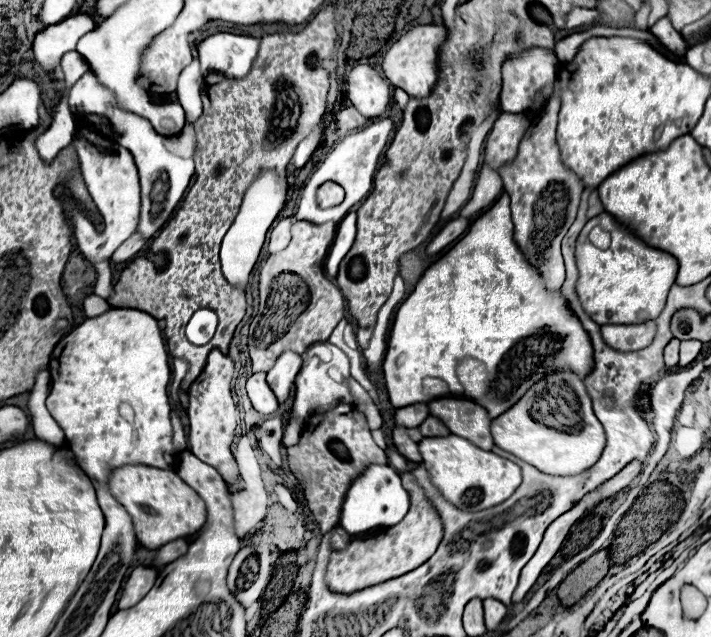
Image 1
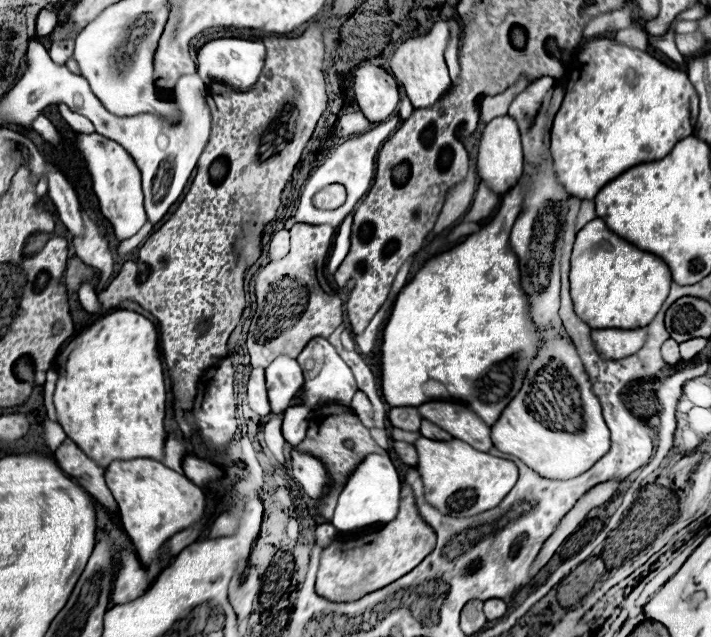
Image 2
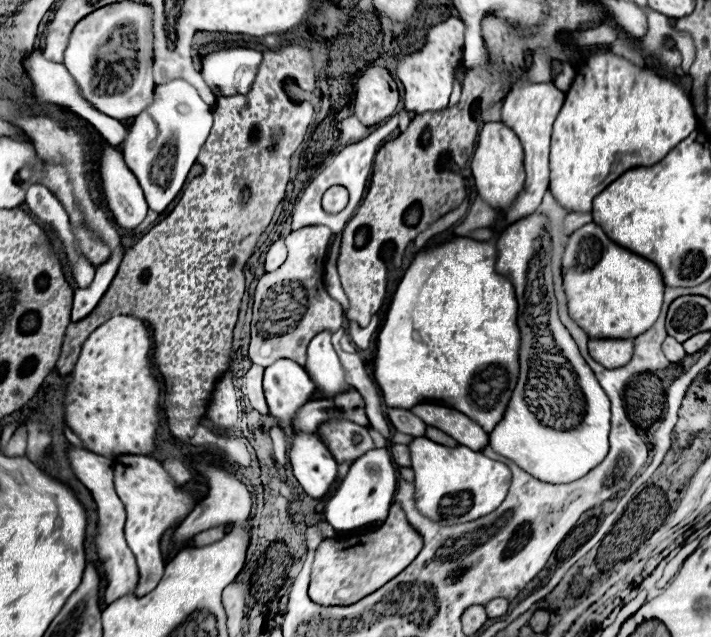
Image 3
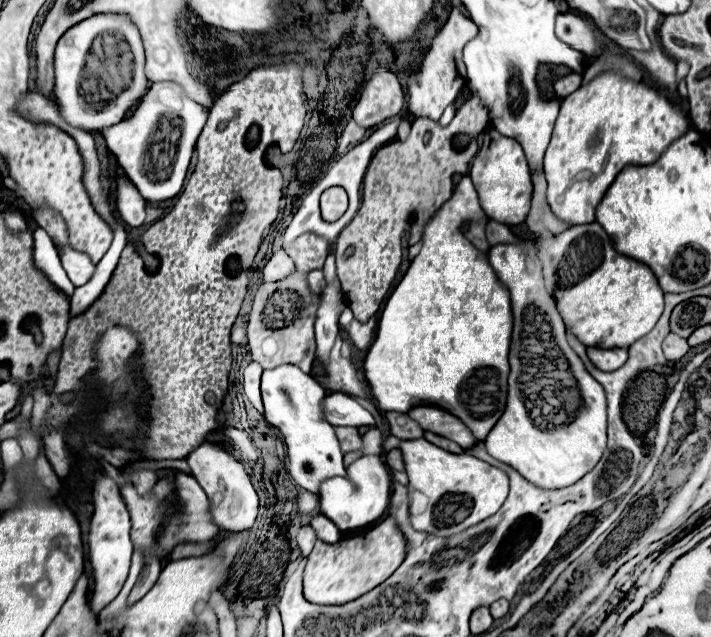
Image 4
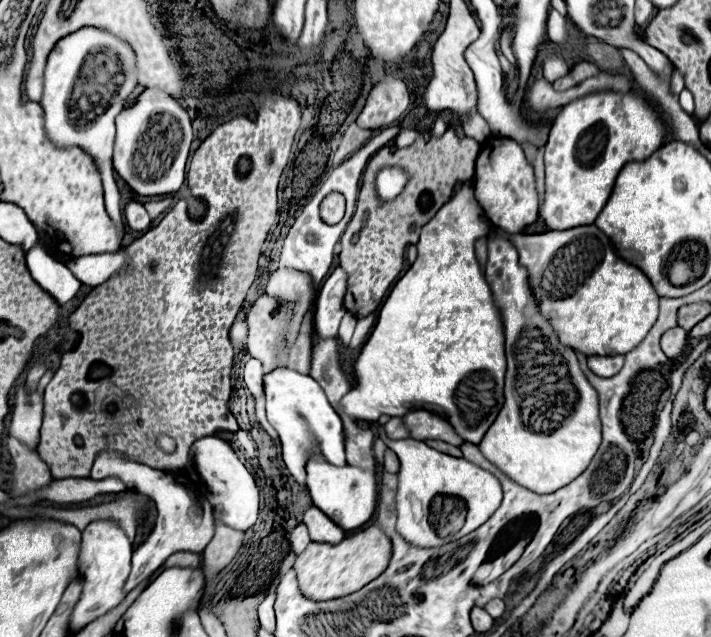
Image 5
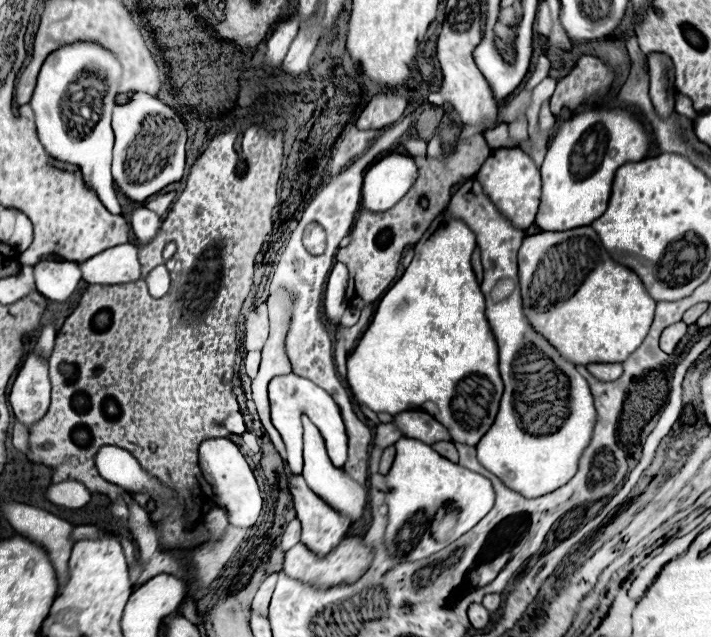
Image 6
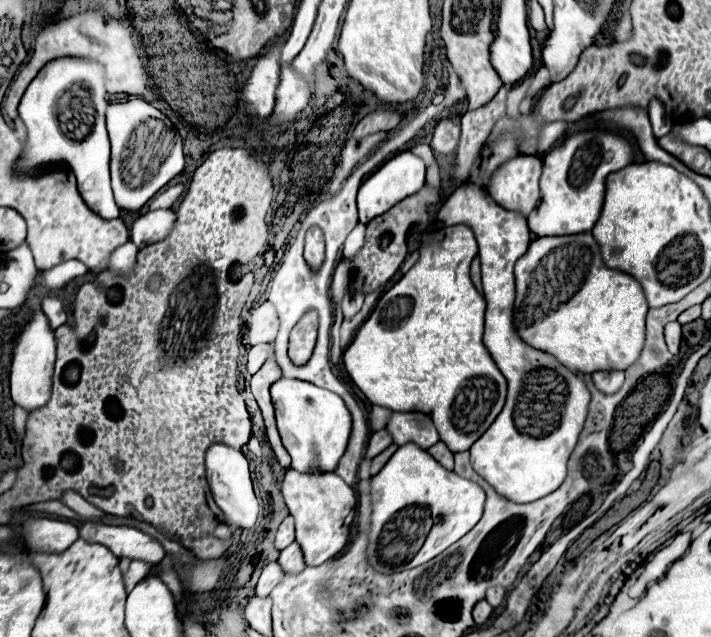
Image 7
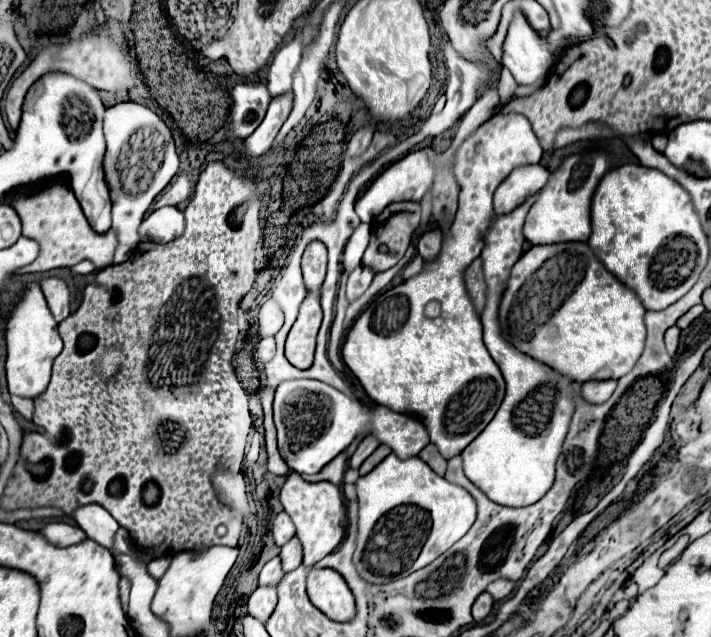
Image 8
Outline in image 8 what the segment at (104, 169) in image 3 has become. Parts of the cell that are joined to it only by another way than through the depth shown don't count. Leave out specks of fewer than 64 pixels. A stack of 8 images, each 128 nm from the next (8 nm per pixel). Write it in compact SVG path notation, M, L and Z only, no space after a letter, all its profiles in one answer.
M174 206L154 210L148 218L144 218L138 232L142 242L164 244L176 240L184 232L184 214Z

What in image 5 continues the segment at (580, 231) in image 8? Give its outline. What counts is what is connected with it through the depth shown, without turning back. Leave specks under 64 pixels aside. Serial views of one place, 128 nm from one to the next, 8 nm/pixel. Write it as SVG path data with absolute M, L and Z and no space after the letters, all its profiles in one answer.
M596 92L574 100L556 116L546 142L546 186L540 218L550 230L594 224L610 198L614 180L626 162L652 156L664 142L666 126L650 104L634 94Z

